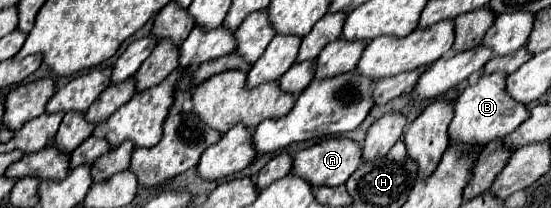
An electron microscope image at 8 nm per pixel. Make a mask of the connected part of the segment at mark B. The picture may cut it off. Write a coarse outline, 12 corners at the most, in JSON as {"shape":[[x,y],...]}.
{"shape":[[503,72],[469,84],[455,102],[451,142],[487,144],[529,116]]}

